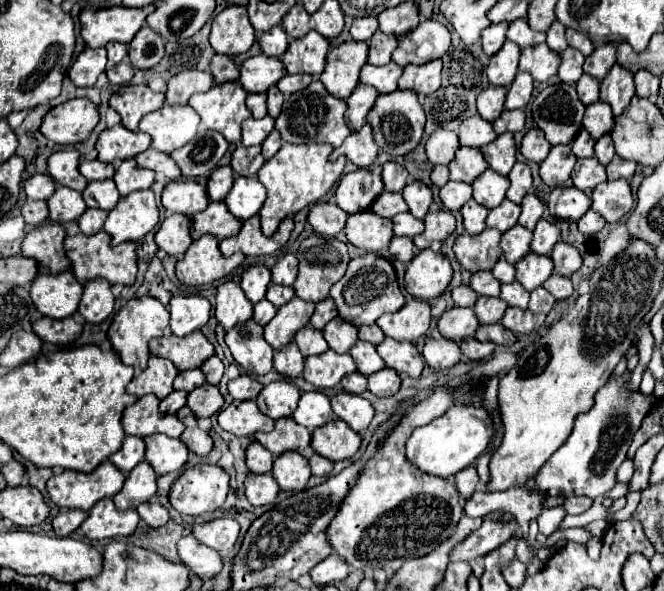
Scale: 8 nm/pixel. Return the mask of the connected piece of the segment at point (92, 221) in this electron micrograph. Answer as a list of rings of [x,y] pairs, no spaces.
[[[88,208],[88,210],[78,218],[80,230],[82,230],[86,236],[92,236],[92,234],[100,232],[102,226],[104,226],[106,216],[108,216],[108,212],[104,212],[104,210],[100,210],[100,208],[96,208],[96,210]]]

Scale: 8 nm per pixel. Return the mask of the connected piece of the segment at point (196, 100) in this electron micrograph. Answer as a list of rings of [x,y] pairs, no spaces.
[[[228,82],[212,86],[208,92],[194,94],[188,104],[200,114],[208,130],[216,130],[228,142],[238,144],[242,120],[252,116],[244,106],[246,96],[246,90],[238,82]]]

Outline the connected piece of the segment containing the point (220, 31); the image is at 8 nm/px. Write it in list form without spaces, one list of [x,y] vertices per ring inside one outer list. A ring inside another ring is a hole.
[[[226,6],[214,20],[210,32],[210,46],[216,54],[238,56],[250,50],[256,32],[248,20],[246,6]]]

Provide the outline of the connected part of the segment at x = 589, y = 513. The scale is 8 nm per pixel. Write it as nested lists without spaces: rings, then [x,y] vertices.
[[[599,496],[595,498],[593,505],[586,512],[580,515],[567,515],[559,525],[557,531],[572,527],[583,527],[590,532],[586,528],[588,524],[598,524],[598,522],[606,524],[605,517],[607,512],[608,508],[600,503]]]

